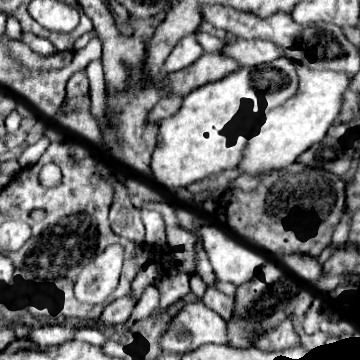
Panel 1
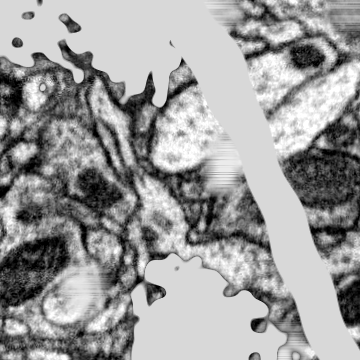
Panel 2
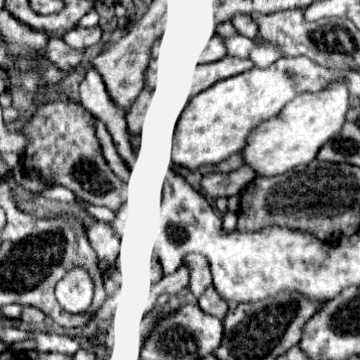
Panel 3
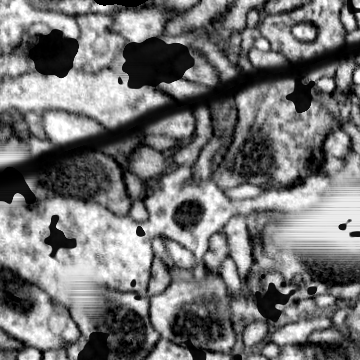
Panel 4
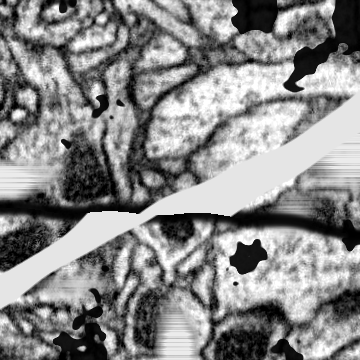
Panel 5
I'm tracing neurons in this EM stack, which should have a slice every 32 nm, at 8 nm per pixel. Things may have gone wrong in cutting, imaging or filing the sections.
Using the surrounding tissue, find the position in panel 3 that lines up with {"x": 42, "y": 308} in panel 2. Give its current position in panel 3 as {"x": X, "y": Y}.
{"x": 54, "y": 295}

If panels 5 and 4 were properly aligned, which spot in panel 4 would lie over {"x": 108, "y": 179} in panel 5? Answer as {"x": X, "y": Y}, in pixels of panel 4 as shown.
{"x": 232, "y": 155}

